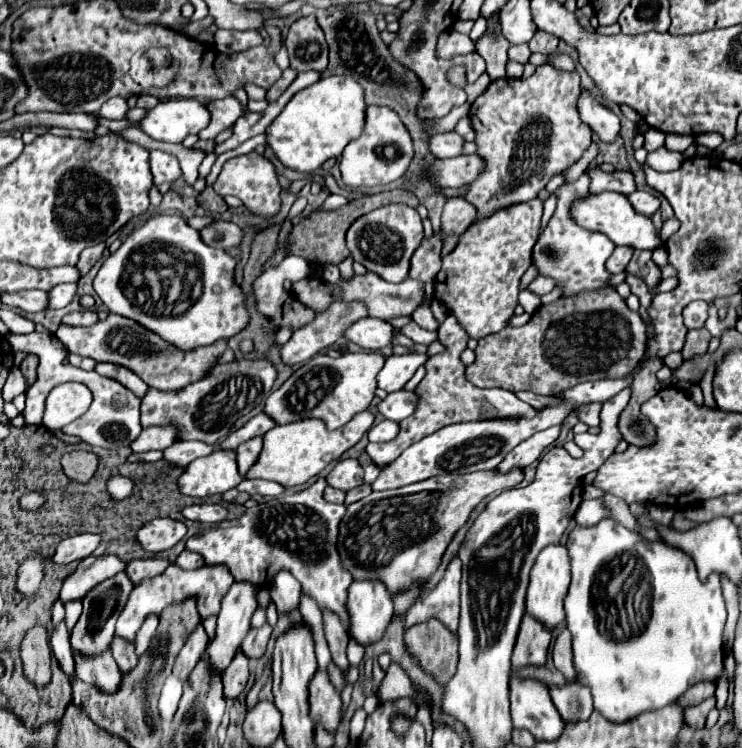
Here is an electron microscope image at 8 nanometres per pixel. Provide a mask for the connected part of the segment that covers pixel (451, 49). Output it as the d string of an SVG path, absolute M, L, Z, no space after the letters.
M446 29L440 33L438 37L438 45L436 45L438 57L442 59L452 59L456 55L466 55L474 51L474 43L468 35L458 33L456 29Z

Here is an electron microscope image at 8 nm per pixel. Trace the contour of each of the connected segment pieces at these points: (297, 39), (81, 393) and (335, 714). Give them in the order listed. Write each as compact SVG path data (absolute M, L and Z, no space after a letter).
M314 15L296 19L290 25L284 45L288 49L292 69L324 71L328 67L328 45Z
M62 383L50 391L46 399L44 425L48 429L62 429L64 425L82 417L92 405L92 393L82 383Z
M316 671L308 685L308 705L314 725L322 725L328 731L336 731L340 725L340 693L330 685L326 671Z

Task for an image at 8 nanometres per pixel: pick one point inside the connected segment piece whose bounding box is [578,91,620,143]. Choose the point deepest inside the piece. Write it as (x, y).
(604, 123)

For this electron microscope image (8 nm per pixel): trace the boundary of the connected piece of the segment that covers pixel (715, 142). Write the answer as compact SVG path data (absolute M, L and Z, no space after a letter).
M710 132L697 135L695 141L713 151L722 144L723 138L718 133Z

